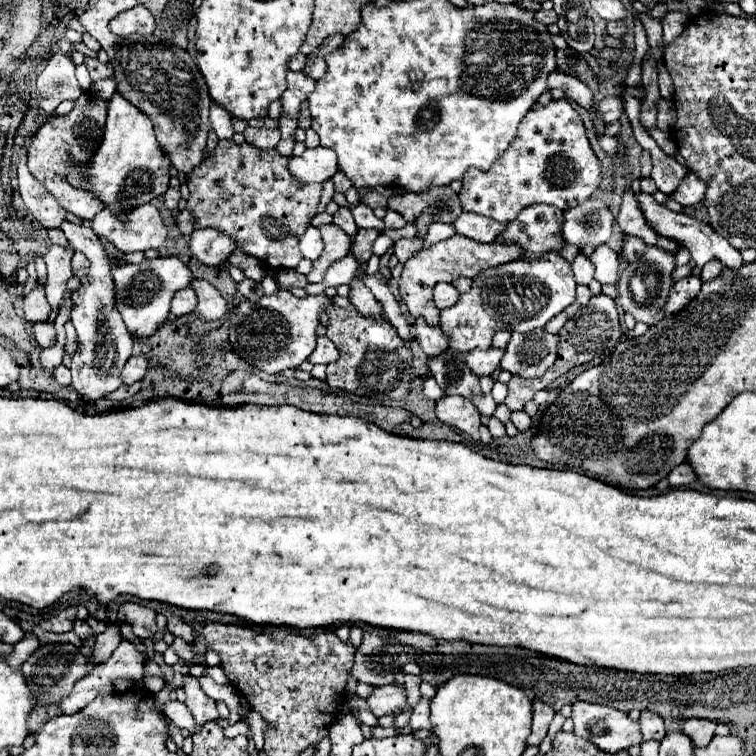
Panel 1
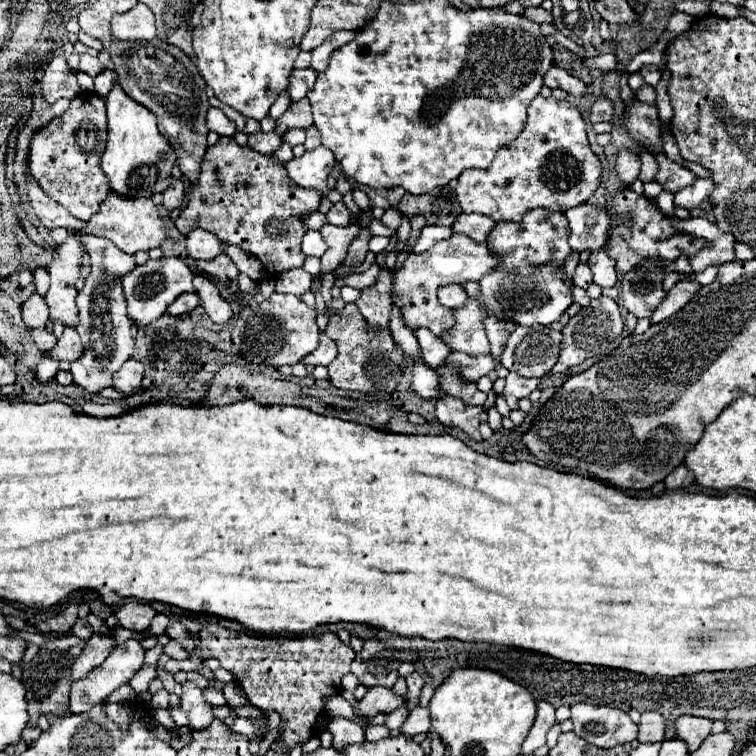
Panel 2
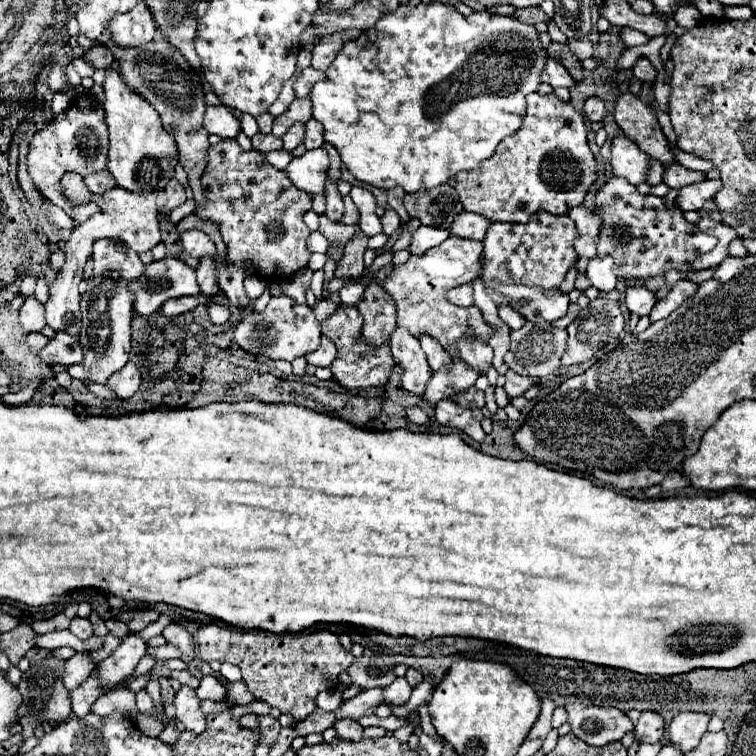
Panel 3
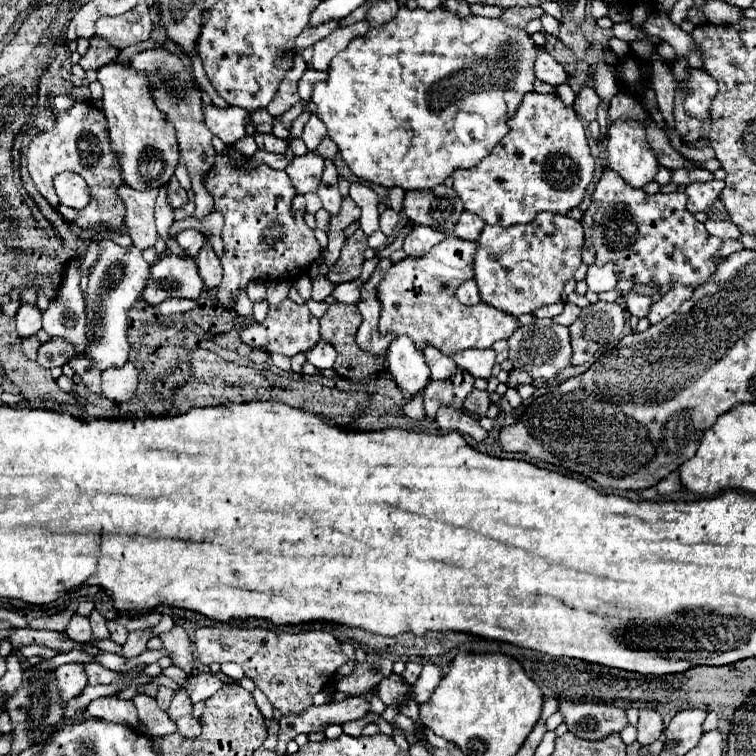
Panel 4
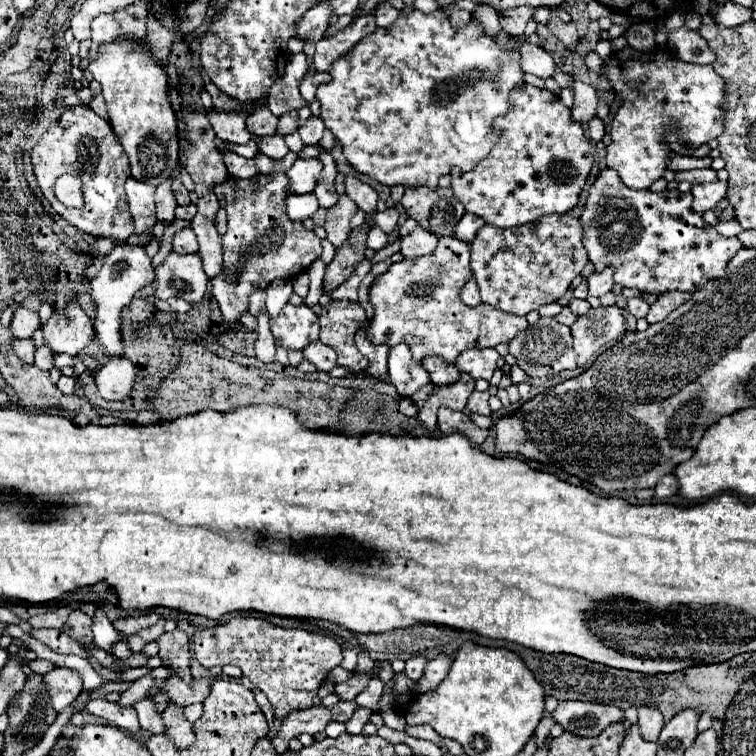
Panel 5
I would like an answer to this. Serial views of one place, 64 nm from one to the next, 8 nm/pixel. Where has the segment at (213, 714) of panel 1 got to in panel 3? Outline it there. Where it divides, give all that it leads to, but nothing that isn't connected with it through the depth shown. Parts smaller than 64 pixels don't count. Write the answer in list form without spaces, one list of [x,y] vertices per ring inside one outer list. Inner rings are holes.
[[[182,686],[174,698],[174,704],[176,704],[176,716],[186,726],[186,730],[194,734],[200,734],[202,730],[206,730],[206,716],[200,710],[200,700],[194,688]]]

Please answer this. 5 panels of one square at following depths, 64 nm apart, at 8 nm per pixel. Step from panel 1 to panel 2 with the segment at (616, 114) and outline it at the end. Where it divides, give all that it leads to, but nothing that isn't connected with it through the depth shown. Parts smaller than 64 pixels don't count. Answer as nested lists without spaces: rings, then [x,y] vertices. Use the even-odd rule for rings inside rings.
[[[598,98],[592,106],[592,114],[590,120],[592,122],[610,122],[614,116],[614,104],[606,98]]]

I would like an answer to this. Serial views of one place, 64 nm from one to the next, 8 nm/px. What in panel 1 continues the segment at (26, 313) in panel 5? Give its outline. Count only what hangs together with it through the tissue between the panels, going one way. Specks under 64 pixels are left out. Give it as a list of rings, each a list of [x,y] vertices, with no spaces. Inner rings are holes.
[[[36,284],[24,298],[22,298],[22,310],[24,310],[24,318],[32,324],[42,322],[48,318],[50,314],[50,304],[46,302],[44,296],[44,286]]]

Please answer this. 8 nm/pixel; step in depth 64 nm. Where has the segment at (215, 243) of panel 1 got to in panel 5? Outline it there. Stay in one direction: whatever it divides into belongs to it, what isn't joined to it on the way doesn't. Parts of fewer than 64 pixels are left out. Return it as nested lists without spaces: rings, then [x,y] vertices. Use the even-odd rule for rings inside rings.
[[[184,228],[174,236],[174,252],[178,252],[178,254],[196,254],[198,252],[198,240],[190,228]]]

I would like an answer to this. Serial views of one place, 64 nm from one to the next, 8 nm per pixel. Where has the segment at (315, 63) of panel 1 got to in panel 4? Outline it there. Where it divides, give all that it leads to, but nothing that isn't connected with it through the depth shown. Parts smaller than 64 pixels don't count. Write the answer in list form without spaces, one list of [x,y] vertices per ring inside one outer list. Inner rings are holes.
[[[356,22],[344,28],[336,28],[332,30],[332,34],[328,34],[326,38],[322,38],[320,42],[314,44],[314,56],[312,56],[312,68],[314,70],[328,70],[330,60],[342,52],[350,40],[354,40],[356,36],[366,34],[366,30],[370,30],[370,26],[366,26],[366,22]]]

